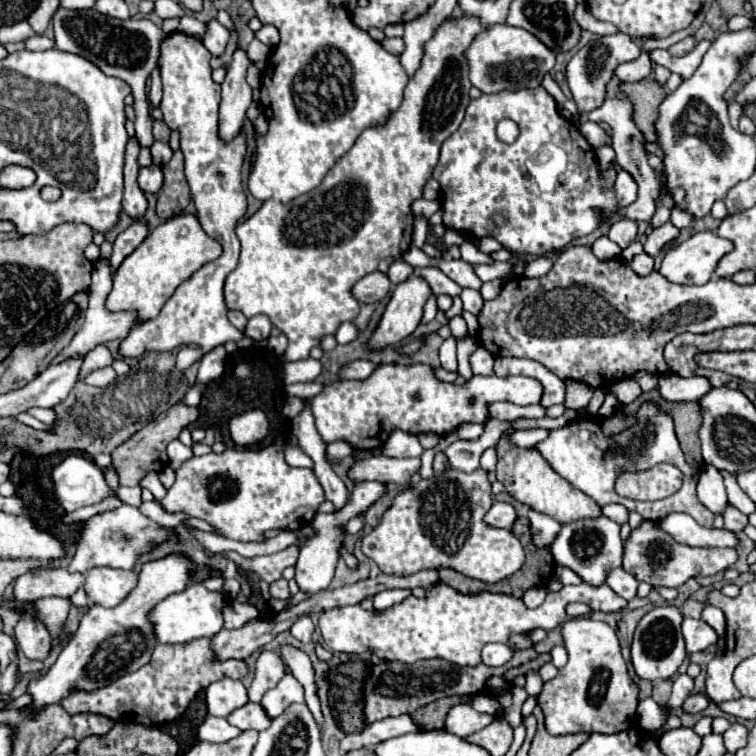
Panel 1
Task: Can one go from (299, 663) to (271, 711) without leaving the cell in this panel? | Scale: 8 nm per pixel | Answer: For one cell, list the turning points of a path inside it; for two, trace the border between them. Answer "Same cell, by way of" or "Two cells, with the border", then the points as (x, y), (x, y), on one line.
Two cells, with the border (291, 674), (294, 677), (296, 677), (296, 679), (300, 682), (301, 688), (304, 688), (305, 703)

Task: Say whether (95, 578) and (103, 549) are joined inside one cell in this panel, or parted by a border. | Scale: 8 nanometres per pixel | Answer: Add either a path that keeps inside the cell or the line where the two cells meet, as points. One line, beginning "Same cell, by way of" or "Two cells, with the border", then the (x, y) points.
Two cells, with the border (83, 574), (86, 573), (88, 569), (92, 569), (92, 567), (113, 567), (125, 570), (136, 569)

